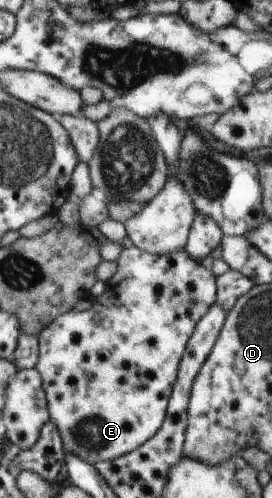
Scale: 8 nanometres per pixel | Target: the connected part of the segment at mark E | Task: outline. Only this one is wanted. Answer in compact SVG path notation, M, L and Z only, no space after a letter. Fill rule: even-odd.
M133 245L129 249L123 250L117 261L118 269L115 276L105 283L104 292L93 300L93 305L90 309L81 312L73 309L65 313L47 326L38 336L40 340L40 355L36 369L44 378L44 387L48 392L52 421L60 428L64 449L67 453L78 454L81 458L94 465L99 461L112 461L116 458L124 457L135 449L139 449L140 446L143 446L159 432L168 417L168 406L172 398L173 389L176 386L181 361L188 350L189 341L193 333L196 332L196 326L200 320L216 304L218 295L215 274L211 270L207 270L205 266L202 266L186 250L177 251L172 255L158 255Z

